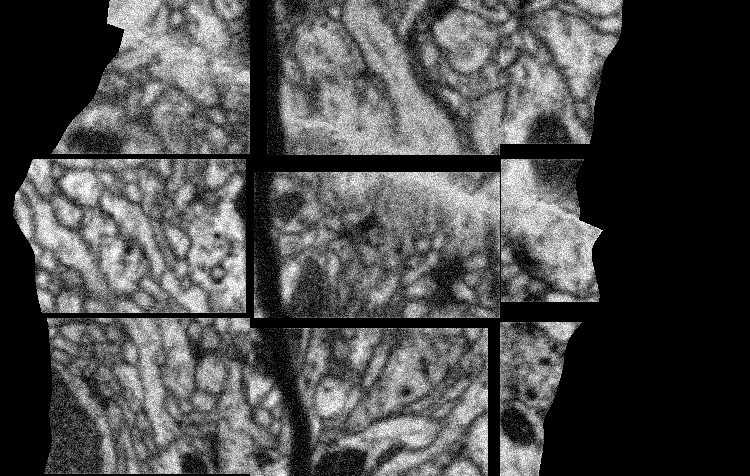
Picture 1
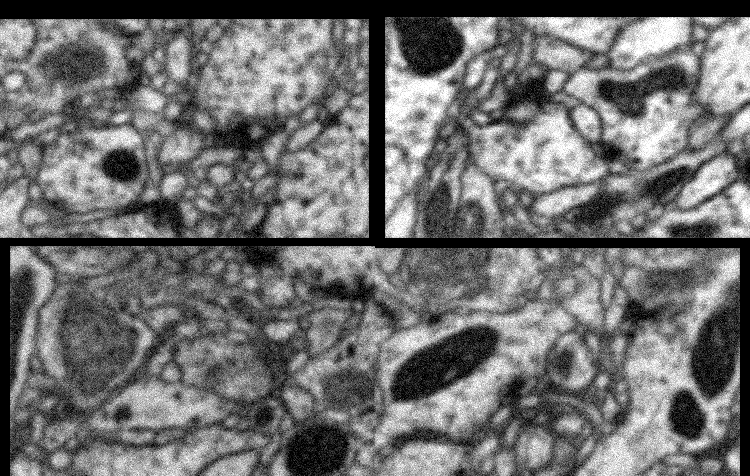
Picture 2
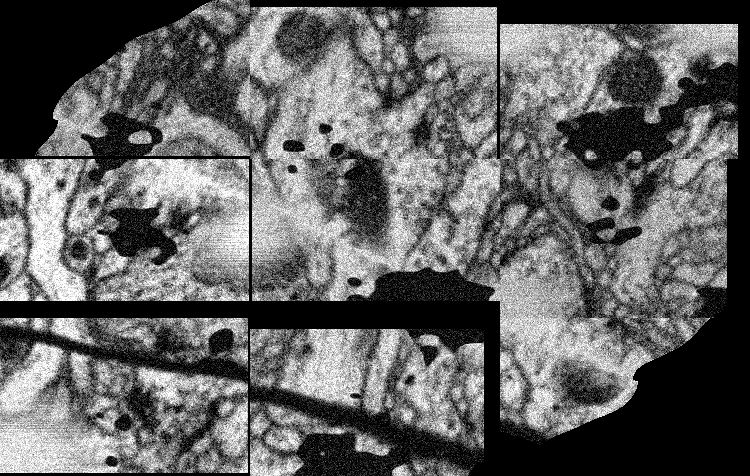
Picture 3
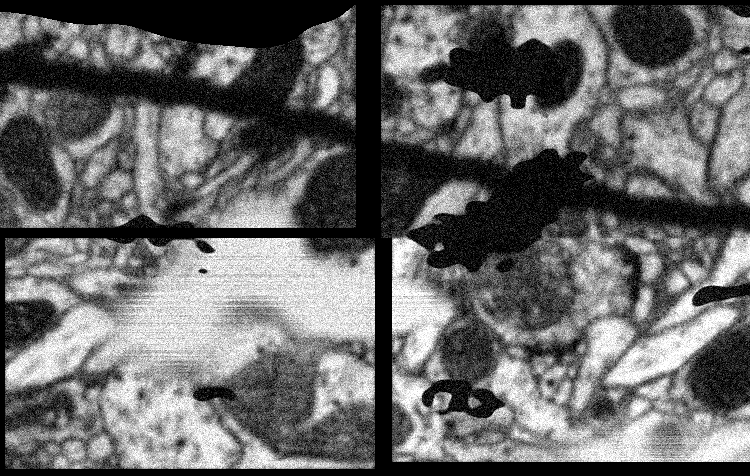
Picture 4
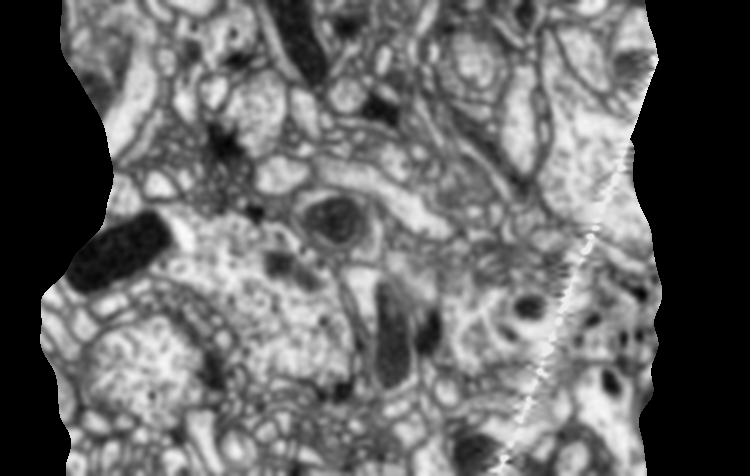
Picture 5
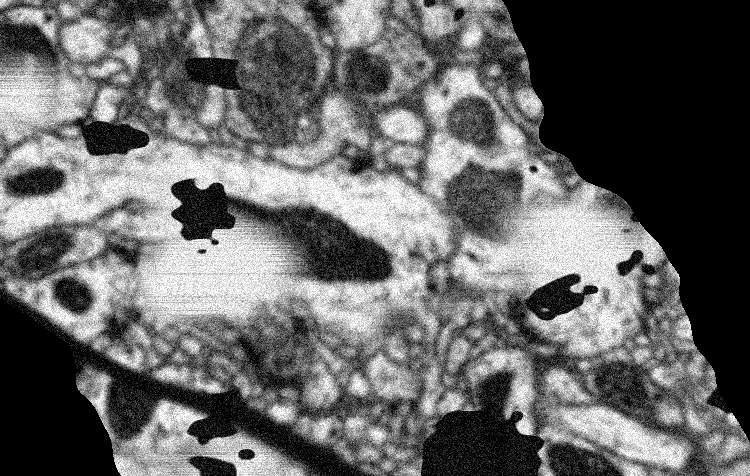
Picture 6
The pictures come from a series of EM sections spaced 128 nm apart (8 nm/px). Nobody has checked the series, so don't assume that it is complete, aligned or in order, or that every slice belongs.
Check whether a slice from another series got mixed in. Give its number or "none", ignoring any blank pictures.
none

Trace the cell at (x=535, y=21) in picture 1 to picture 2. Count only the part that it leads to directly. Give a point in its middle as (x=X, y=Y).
(x=229, y=475)

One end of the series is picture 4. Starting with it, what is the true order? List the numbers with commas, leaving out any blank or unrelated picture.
4, 6, 3, 2, 5, 1

